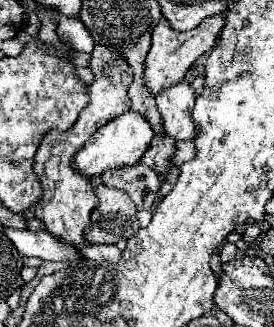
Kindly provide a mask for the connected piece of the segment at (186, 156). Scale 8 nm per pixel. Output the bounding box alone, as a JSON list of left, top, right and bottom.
[173,140,195,166]

